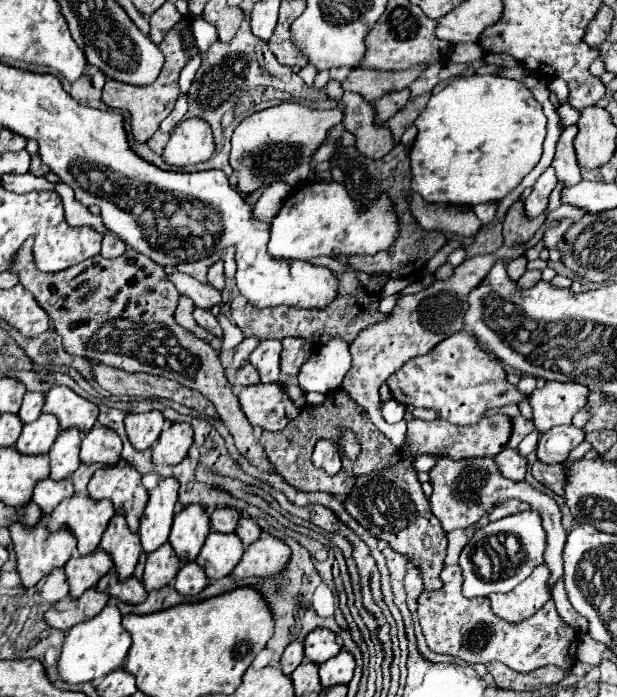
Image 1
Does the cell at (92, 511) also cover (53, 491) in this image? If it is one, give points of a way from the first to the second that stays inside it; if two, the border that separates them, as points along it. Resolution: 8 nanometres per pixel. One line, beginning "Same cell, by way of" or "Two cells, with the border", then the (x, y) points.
Two cells, with the border (47, 516), (51, 515), (51, 512), (53, 512), (53, 510), (55, 510), (55, 508), (63, 500), (71, 498), (71, 496), (74, 496), (74, 494)

